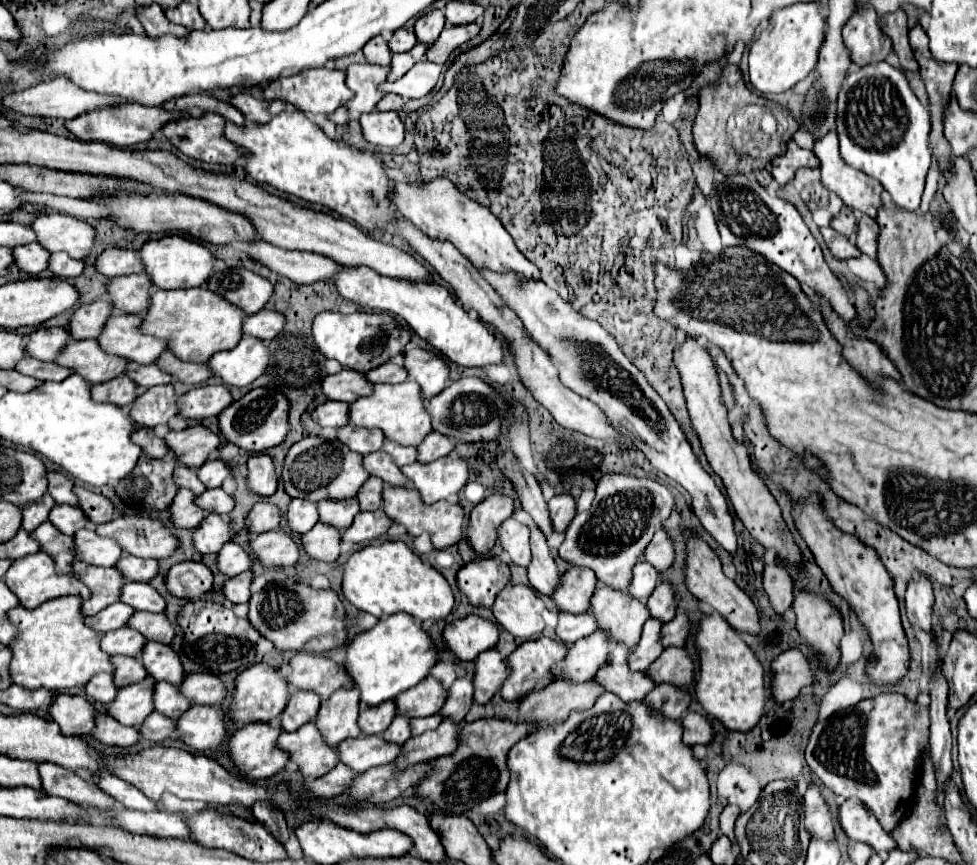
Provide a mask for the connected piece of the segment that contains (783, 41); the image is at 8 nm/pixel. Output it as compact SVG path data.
M795 4L775 10L767 28L749 48L749 82L757 92L779 94L791 90L817 64L817 52L825 36L825 18L819 14L819 4Z

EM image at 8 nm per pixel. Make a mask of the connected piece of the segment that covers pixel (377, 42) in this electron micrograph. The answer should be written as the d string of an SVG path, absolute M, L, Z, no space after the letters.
M375 36L375 40L369 40L363 46L363 54L365 54L369 64L379 64L379 66L389 66L391 64L391 50L381 36Z

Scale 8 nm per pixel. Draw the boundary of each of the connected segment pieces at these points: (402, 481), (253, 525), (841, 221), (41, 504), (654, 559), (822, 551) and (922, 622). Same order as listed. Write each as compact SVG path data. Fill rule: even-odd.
M381 450L373 452L373 454L367 454L363 458L363 468L367 468L369 474L381 478L383 482L387 482L391 486L407 486L407 478L399 472L399 468L391 460L391 456L387 456Z
M261 500L257 502L249 514L247 514L247 530L251 534L261 534L261 532L269 532L269 530L277 530L281 522L281 512L277 506Z
M843 206L841 212L831 220L831 228L841 232L841 234L845 234L847 238L855 236L855 228L857 228L855 224L857 224L857 220L855 220L851 208L847 208L847 206Z
M43 494L35 504L29 504L27 508L23 508L23 530L33 532L41 522L47 520L51 508L55 506L55 502L51 500L49 494Z
M659 530L655 532L651 544L645 548L643 552L643 558L653 566L657 568L657 572L663 572L665 568L669 568L673 564L673 542L671 538L665 534L665 530Z
M813 496L793 508L795 524L807 546L811 548L817 566L825 572L831 588L853 608L861 626L867 630L869 640L873 644L873 660L865 666L867 676L877 686L887 686L899 682L909 670L909 646L907 636L901 626L899 602L893 594L893 580L889 572L883 568L883 562L875 554L873 548L861 544L855 536L849 536L833 526L833 522L825 516L819 498Z
M927 578L911 580L905 594L905 612L913 626L929 632L933 616L933 590Z

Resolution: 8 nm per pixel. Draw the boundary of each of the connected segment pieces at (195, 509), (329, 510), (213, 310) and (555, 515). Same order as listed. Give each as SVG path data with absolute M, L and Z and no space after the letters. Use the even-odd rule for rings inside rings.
M183 488L177 492L173 504L169 504L169 516L171 516L169 520L175 528L193 530L195 524L199 524L207 516L207 512L201 510L193 500L195 500L195 496Z
M347 498L347 500L319 500L317 502L319 510L319 520L323 524L329 524L333 528L345 530L351 526L355 514L359 512L357 498Z
M207 288L153 290L139 330L167 340L167 350L185 362L205 362L219 350L231 350L243 338L243 312Z
M559 494L549 500L549 516L555 532L565 532L575 516L575 500L569 494Z

